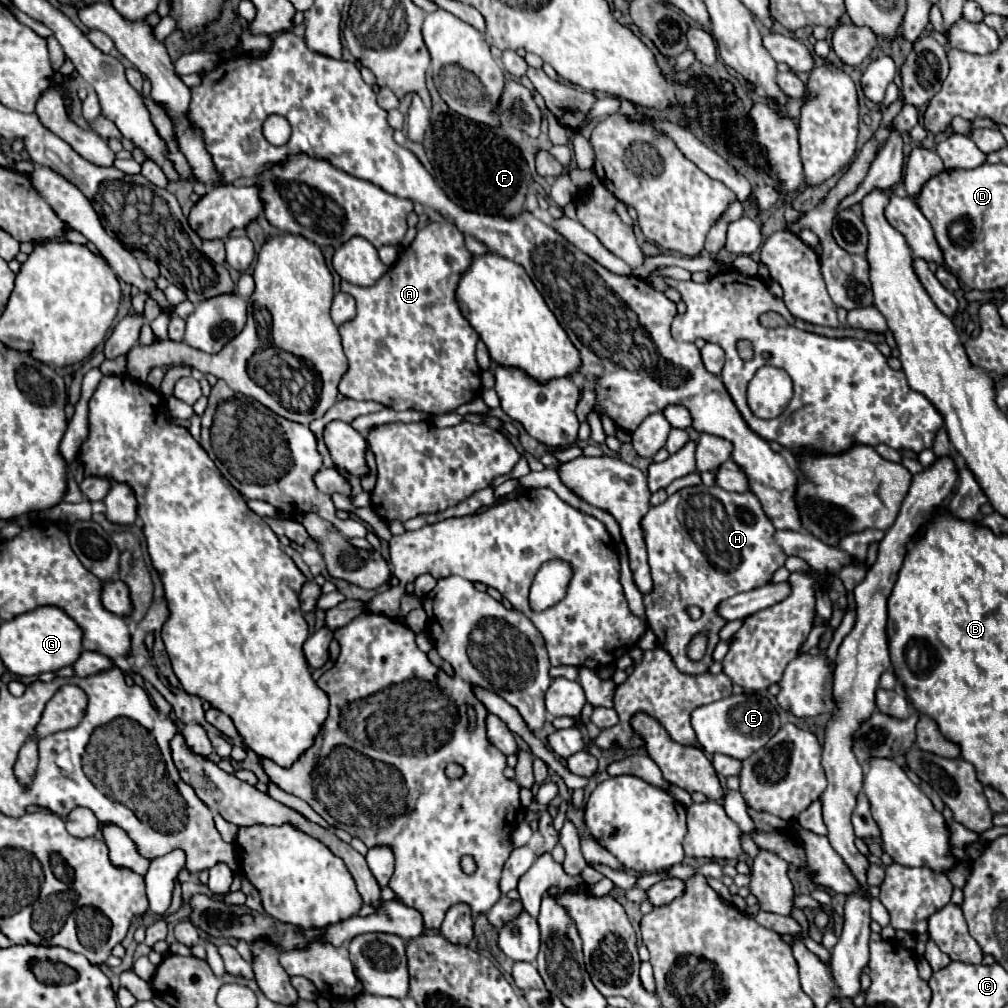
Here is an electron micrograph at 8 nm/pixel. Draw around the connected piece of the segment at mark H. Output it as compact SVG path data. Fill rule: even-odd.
M699 484L699 486L683 488L675 492L663 504L653 506L647 512L647 516L643 518L643 530L645 530L645 542L647 542L649 566L651 566L651 578L653 578L653 590L643 596L647 624L655 632L659 646L663 646L671 654L675 666L683 674L703 674L713 664L713 650L721 640L719 630L727 624L727 620L717 614L717 606L739 592L749 592L769 584L775 570L779 570L785 564L787 554L775 542L773 538L775 526L765 516L759 498L753 492L743 492L743 494L727 492L719 486L707 488L705 484ZM687 606L699 606L703 610L703 616L699 620L691 620L689 614L685 612ZM703 630L709 632L707 654L703 660L691 662L685 654L687 644L697 632L703 632Z

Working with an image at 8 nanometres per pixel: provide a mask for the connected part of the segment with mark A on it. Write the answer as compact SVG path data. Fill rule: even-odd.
M451 220L429 222L425 228L421 228L417 232L411 246L405 248L399 254L397 262L393 266L389 266L389 270L377 280L377 284L361 288L361 286L353 286L353 284L349 284L345 280L341 282L341 290L351 294L357 300L357 316L339 326L339 334L343 338L343 350L345 350L345 356L349 358L349 370L347 370L345 378L339 384L339 392L343 396L353 398L353 400L373 400L373 402L379 402L379 404L389 406L393 410L419 410L419 412L425 412L425 414L445 414L445 412L455 412L461 404L467 404L467 402L471 402L473 398L477 398L481 394L481 368L479 368L479 364L475 360L475 344L479 340L479 334L473 330L473 326L461 314L459 304L455 300L457 284L459 284L461 276L469 270L471 262L473 262L473 254L467 250L465 234L455 226L455 222L451 222Z

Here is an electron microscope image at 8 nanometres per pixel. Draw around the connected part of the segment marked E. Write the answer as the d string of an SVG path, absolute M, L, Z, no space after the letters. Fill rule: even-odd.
M733 694L713 704L701 706L691 714L691 724L705 752L727 754L737 760L745 760L755 750L763 748L781 728L775 706L761 694Z

